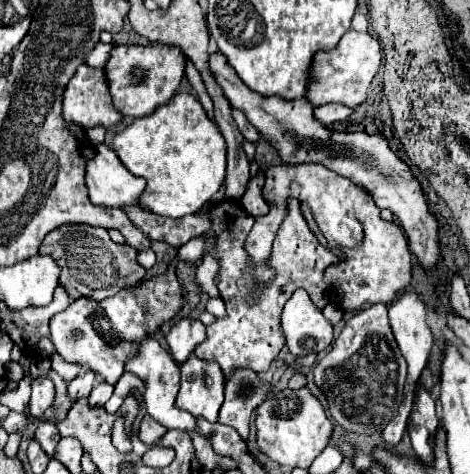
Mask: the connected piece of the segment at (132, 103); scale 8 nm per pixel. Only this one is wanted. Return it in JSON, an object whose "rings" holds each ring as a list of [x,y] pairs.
{"rings":[[[153,43],[149,47],[143,45],[119,45],[111,51],[111,59],[105,67],[109,89],[115,107],[129,117],[151,115],[157,107],[167,105],[175,91],[181,85],[185,75],[185,55],[179,47],[169,47],[161,43]]]}

